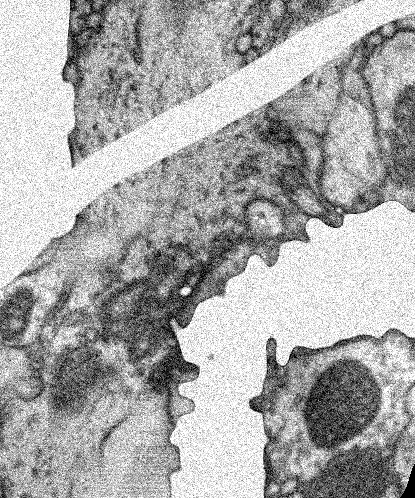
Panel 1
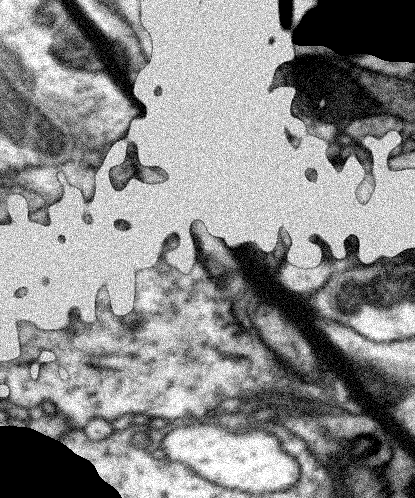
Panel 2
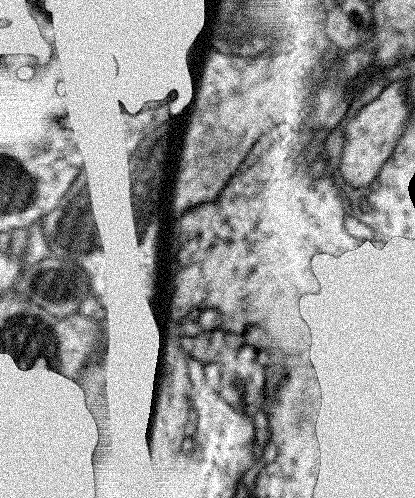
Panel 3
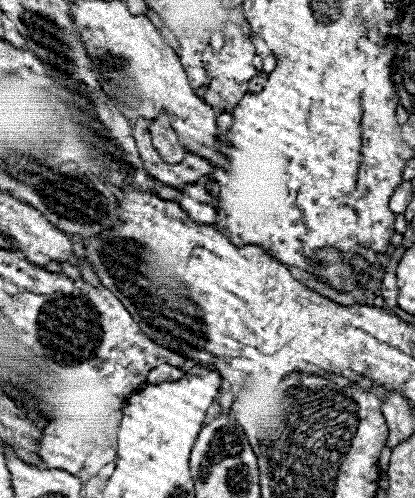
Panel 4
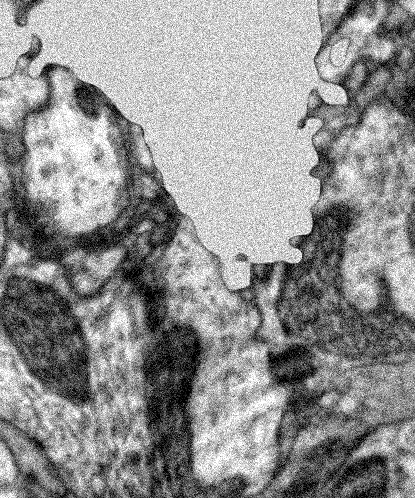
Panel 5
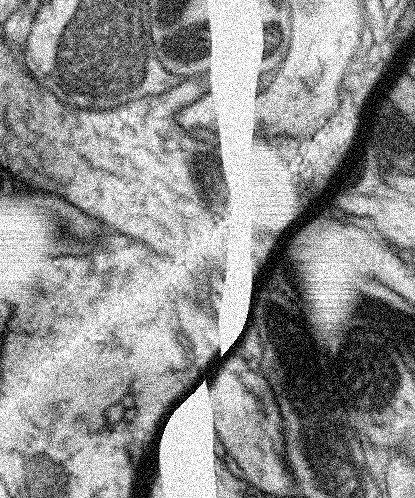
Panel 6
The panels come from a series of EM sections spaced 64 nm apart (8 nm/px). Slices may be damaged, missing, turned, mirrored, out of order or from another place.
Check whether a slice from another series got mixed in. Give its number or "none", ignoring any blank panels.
5

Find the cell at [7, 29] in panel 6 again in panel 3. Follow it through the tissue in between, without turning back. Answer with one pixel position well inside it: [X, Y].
[347, 26]

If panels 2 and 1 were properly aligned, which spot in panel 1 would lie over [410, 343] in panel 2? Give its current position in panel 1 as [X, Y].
[88, 467]

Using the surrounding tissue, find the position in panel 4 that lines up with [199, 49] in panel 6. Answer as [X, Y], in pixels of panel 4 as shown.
[218, 451]

